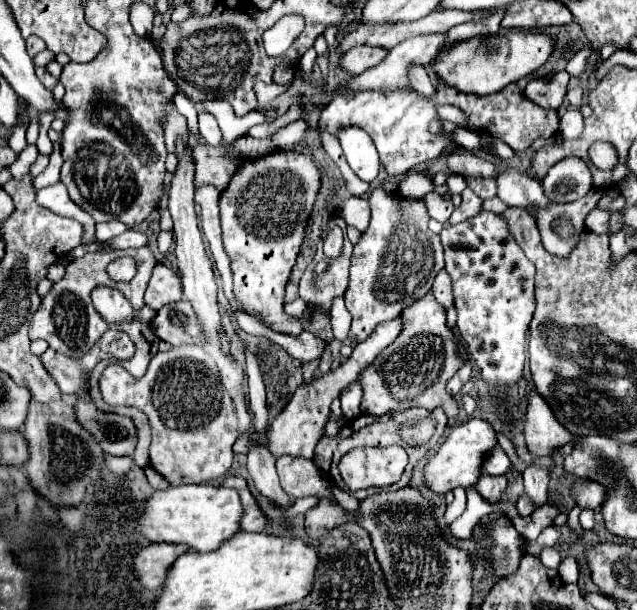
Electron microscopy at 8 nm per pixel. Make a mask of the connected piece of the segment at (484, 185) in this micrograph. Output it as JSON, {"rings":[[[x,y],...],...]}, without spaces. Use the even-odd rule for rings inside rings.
{"rings":[[[465,178],[467,186],[481,198],[495,198],[497,196],[497,182],[495,178]]]}

